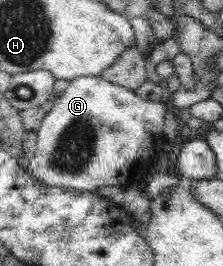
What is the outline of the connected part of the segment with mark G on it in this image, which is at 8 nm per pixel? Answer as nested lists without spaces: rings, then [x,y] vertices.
[[[82,76],[76,77],[69,81],[65,89],[56,95],[54,106],[52,110],[46,114],[44,121],[41,123],[38,132],[37,144],[34,152],[31,153],[29,173],[32,179],[41,183],[41,186],[48,186],[49,188],[64,188],[65,190],[72,189],[74,191],[82,192],[96,192],[103,187],[134,187],[144,179],[144,172],[148,171],[152,166],[152,161],[158,156],[166,144],[163,137],[163,127],[165,124],[165,106],[160,101],[148,101],[138,97],[133,90],[124,86],[117,85],[113,82],[104,80],[101,76]]]

